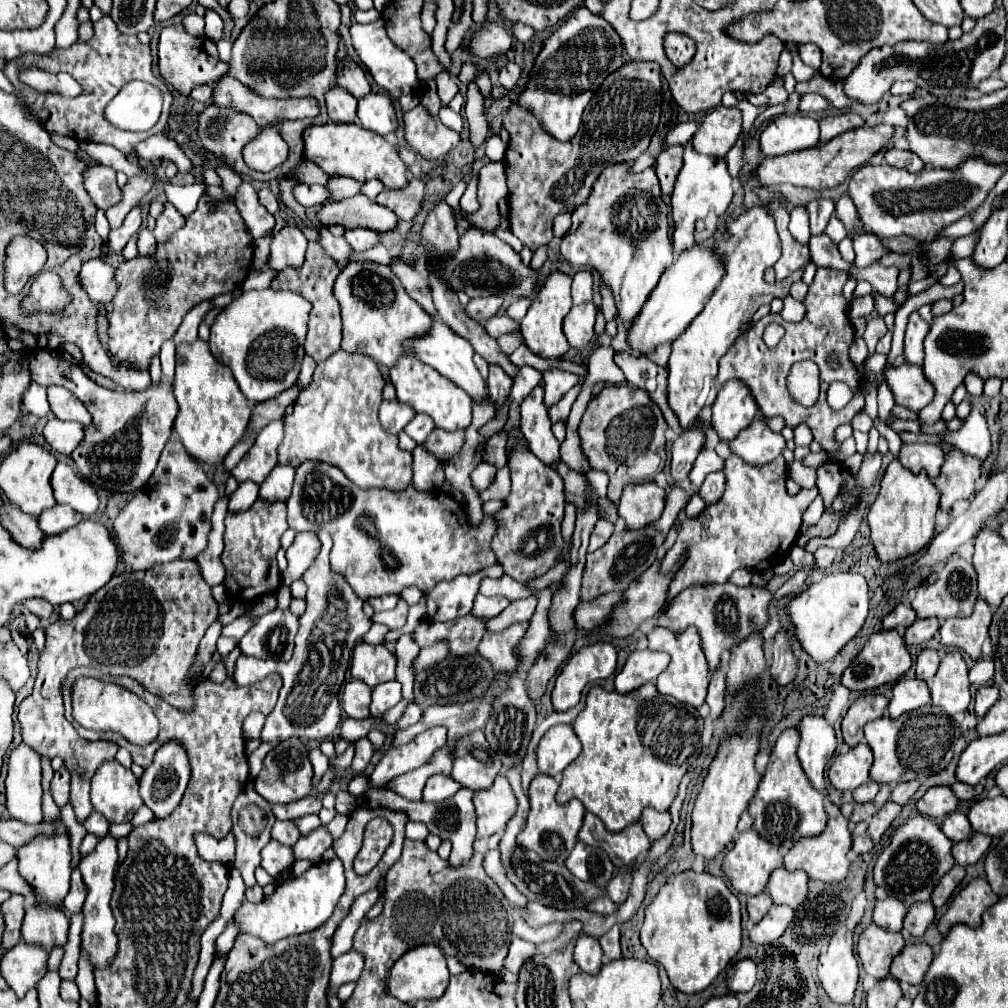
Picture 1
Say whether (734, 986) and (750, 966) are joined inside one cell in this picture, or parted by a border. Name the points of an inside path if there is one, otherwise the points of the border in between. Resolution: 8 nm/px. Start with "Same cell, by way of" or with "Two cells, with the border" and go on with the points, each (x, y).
Same cell, by way of (743, 976)

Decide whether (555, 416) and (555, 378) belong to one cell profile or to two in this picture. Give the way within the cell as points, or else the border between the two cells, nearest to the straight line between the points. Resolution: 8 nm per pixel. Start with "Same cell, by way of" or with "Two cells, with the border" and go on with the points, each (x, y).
Two cells, with the border (548, 409), (551, 406), (557, 404), (565, 396), (565, 394), (569, 392), (569, 390), (571, 390), (575, 385), (579, 383)

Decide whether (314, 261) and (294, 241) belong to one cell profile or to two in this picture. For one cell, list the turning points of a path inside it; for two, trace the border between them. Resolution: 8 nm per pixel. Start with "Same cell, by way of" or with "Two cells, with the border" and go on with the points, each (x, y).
Two cells, with the border (278, 271), (285, 270), (285, 268), (301, 268), (301, 266), (303, 266), (303, 264), (305, 263), (308, 242)

